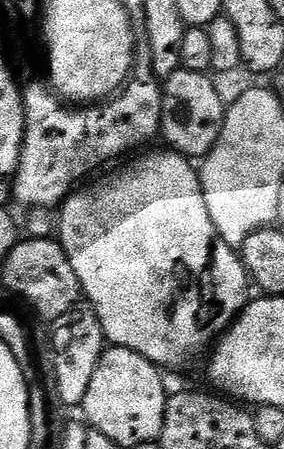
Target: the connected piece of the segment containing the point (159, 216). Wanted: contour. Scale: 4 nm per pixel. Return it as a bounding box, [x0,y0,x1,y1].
[58,151,250,370]

